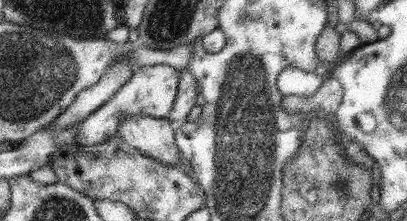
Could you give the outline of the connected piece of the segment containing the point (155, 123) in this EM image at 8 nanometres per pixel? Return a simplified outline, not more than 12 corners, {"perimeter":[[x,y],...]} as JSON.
{"perimeter":[[130,115],[117,135],[162,165],[182,167],[168,118]]}

